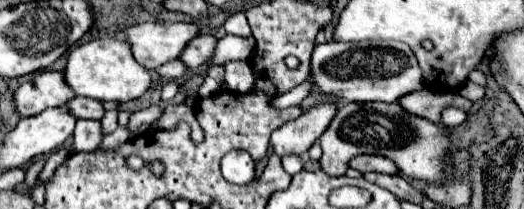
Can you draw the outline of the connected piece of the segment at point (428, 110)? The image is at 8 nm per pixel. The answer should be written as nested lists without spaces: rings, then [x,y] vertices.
[[[414,91],[412,95],[404,95],[398,101],[406,111],[412,111],[414,115],[422,115],[434,123],[440,121],[440,115],[448,107],[458,107],[462,111],[470,111],[472,101],[462,97],[460,93],[450,93],[450,91]]]

